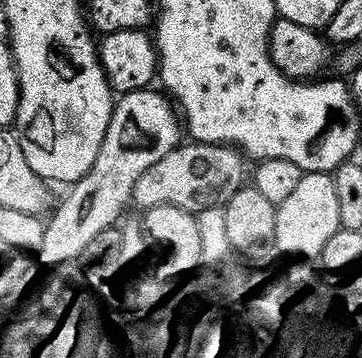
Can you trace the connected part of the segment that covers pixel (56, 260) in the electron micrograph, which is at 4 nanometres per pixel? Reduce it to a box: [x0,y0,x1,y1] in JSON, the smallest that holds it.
[37,87,183,269]

